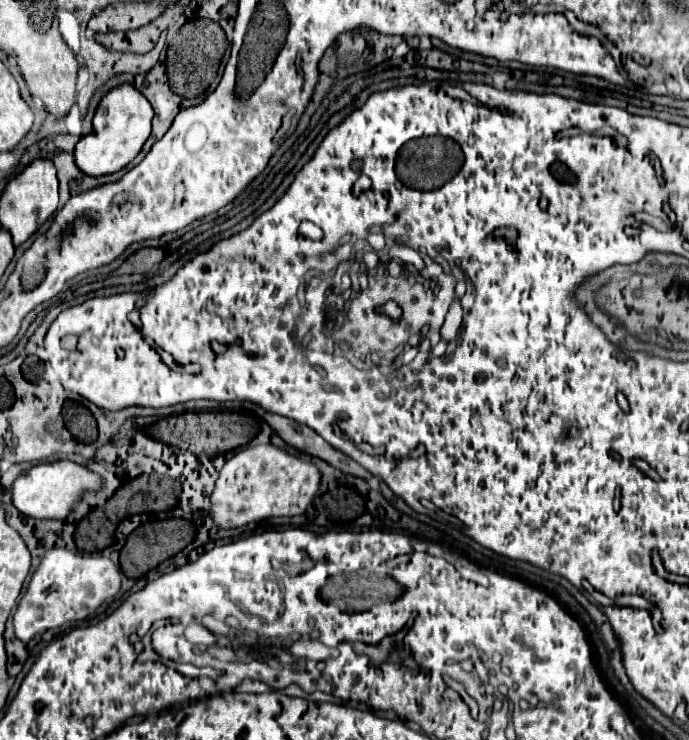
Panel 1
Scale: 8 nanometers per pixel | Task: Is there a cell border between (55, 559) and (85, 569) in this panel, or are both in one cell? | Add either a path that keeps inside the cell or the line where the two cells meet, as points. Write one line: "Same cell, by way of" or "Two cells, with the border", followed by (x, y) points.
Same cell, by way of (71, 562)

